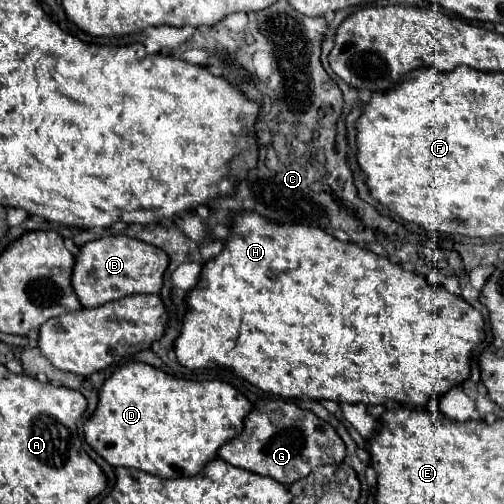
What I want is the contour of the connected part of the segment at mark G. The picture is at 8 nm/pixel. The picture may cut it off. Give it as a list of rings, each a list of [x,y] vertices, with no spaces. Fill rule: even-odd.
[[[284,399],[258,401],[244,419],[244,431],[222,445],[218,453],[220,459],[234,467],[272,477],[284,485],[292,485],[318,465],[342,463],[344,455],[344,441],[330,423]]]

